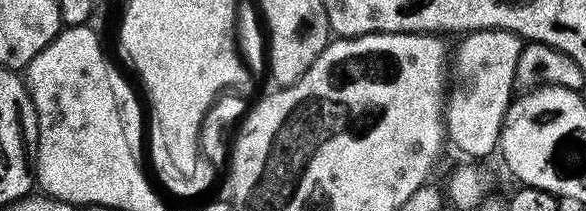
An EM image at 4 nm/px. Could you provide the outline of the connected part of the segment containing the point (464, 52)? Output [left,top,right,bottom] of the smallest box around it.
[444,29,525,159]

